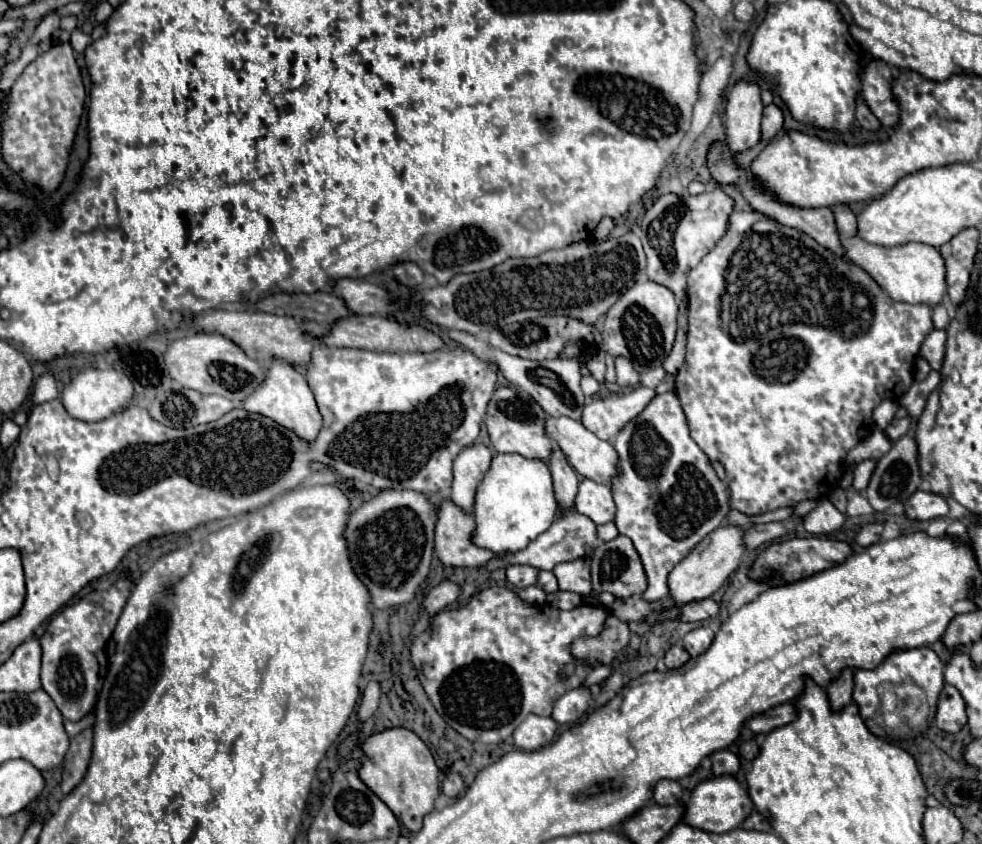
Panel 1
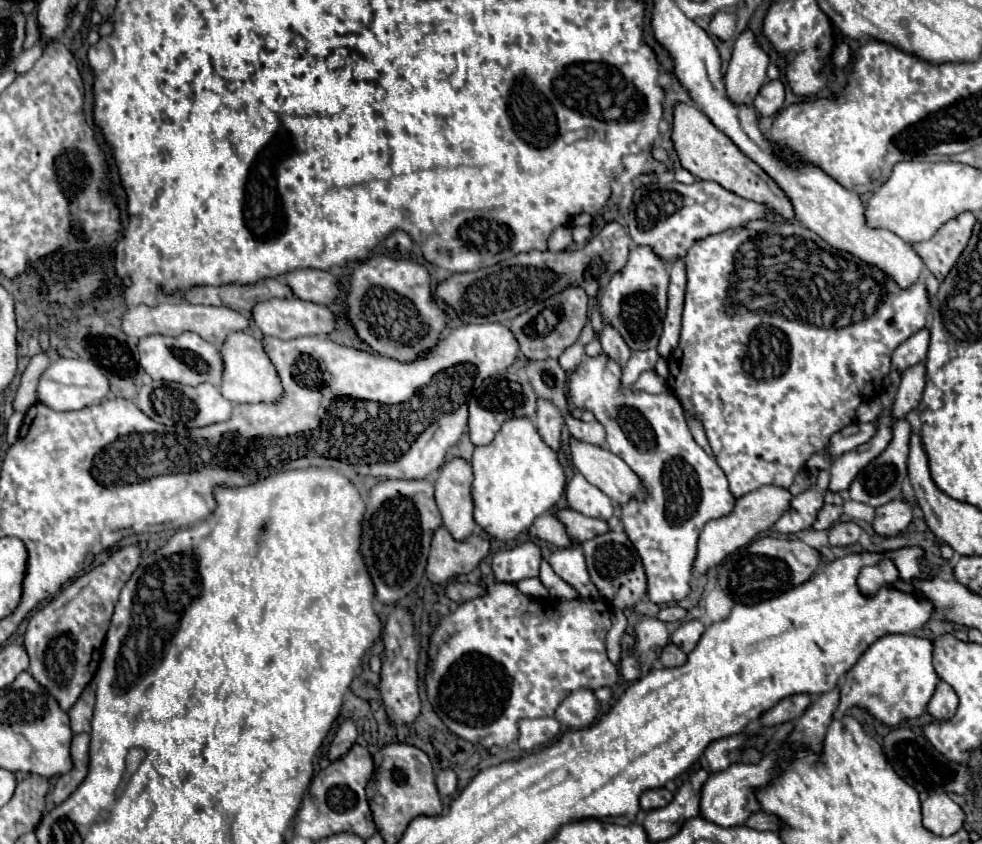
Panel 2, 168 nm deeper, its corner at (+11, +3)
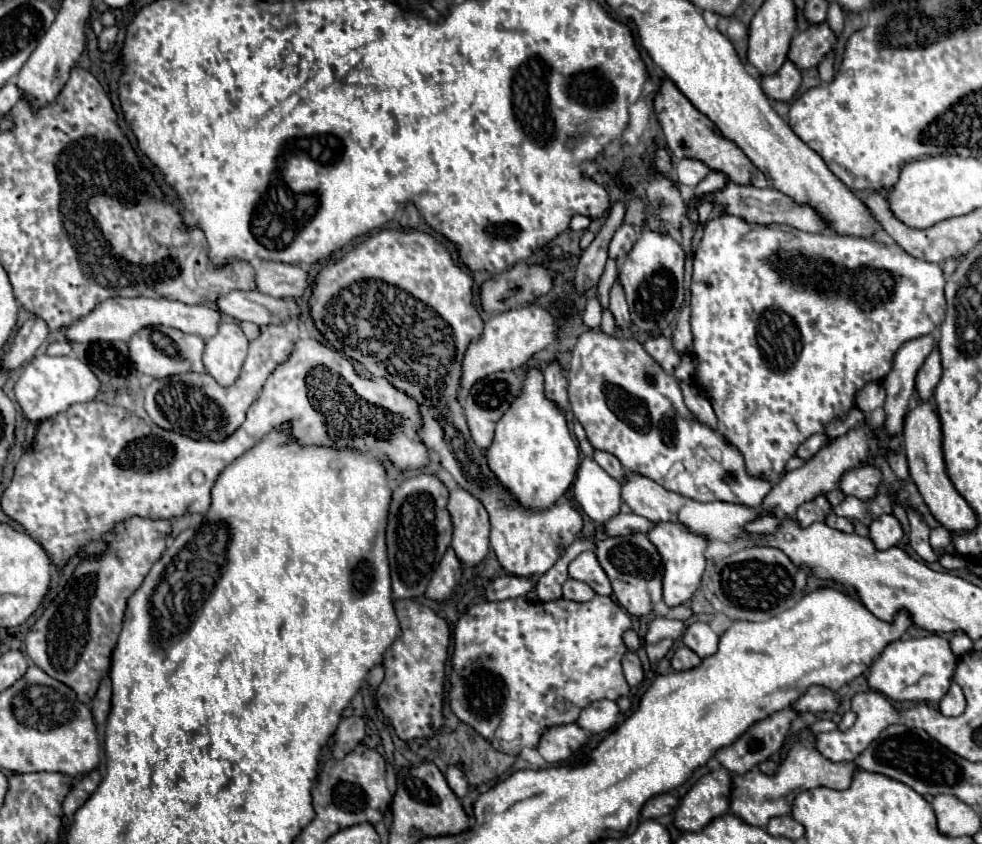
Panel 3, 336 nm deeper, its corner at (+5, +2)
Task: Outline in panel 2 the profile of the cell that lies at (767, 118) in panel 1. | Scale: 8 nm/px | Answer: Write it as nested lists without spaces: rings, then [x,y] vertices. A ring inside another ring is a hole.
[[[774,80],[766,82],[760,88],[752,106],[760,116],[774,116],[782,108],[782,102],[784,102],[784,86],[780,80]]]

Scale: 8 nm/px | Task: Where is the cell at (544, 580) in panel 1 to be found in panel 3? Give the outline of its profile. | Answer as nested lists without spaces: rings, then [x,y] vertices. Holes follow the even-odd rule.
[[[566,579],[564,593],[566,593],[566,599],[580,601],[580,603],[594,599],[594,595],[596,595],[596,591],[590,585],[586,585],[582,581],[576,581],[576,579]]]

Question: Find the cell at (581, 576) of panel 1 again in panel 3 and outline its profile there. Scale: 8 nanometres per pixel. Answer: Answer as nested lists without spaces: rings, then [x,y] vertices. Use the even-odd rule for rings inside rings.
[[[594,551],[580,553],[568,567],[568,575],[572,579],[588,583],[598,595],[612,595],[612,585],[608,575],[604,573],[602,565],[598,563]]]

